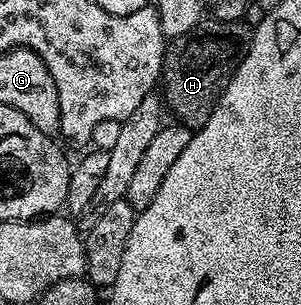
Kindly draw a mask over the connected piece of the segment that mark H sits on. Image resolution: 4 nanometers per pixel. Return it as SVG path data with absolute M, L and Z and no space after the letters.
M202 21L197 24L191 33L183 33L179 38L172 40L166 46L165 60L161 66L160 86L163 90L163 103L166 108L173 110L172 118L183 127L196 129L202 127L211 117L211 113L217 107L221 94L231 81L235 69L245 57L245 50L251 42L251 31L244 22L218 23L216 21Z

